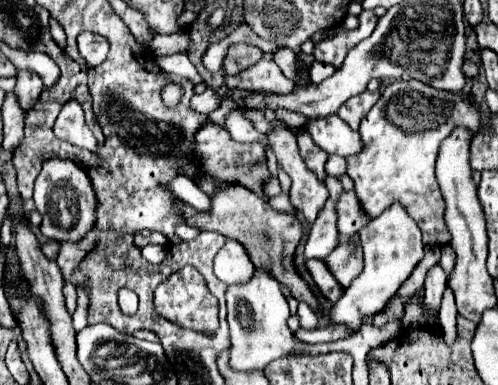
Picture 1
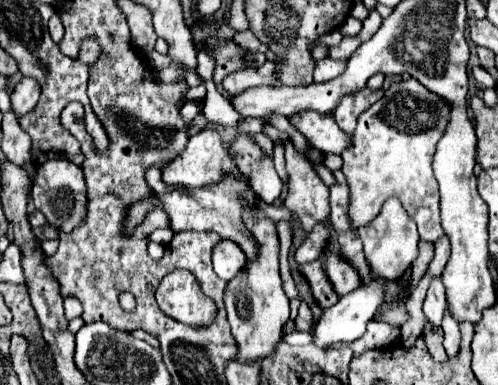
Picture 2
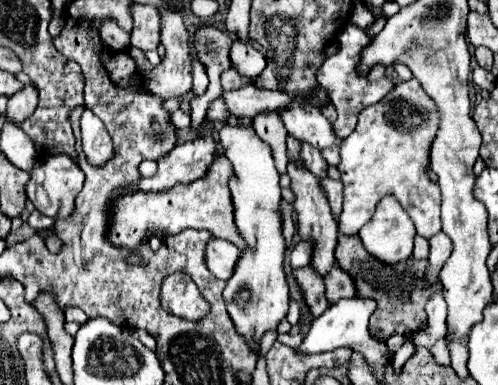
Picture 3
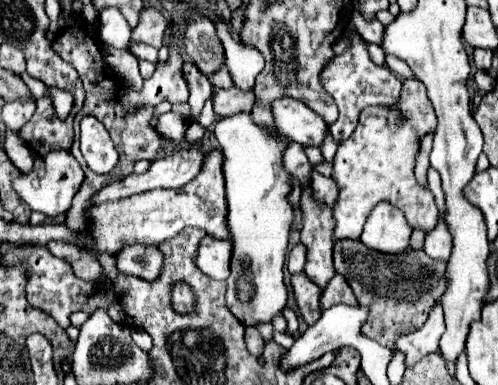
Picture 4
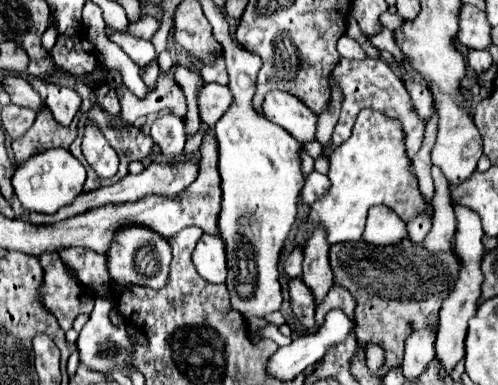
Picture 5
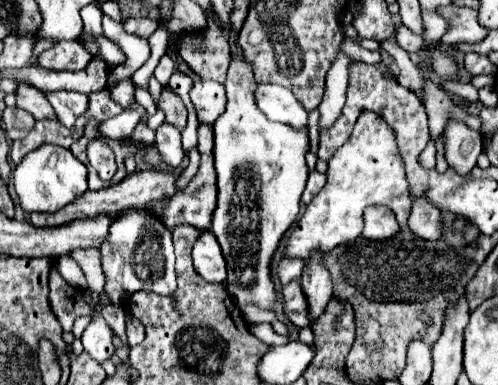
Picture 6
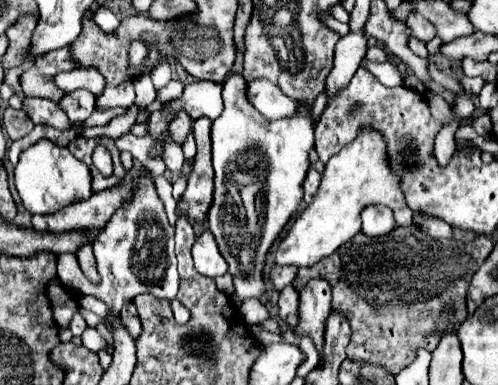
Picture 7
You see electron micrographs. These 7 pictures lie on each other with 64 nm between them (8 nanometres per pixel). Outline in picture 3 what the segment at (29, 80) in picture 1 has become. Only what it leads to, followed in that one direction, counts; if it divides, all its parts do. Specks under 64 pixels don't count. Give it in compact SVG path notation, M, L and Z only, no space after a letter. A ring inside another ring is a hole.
M24 86L24 92L18 92L18 96L12 96L6 106L6 120L12 124L20 124L26 118L30 118L38 104L38 92L32 86Z

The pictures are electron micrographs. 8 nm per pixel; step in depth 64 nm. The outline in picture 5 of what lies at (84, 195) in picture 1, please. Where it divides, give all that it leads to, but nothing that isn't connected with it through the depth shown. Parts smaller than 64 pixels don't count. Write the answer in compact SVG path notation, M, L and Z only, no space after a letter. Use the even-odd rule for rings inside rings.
M48 148L44 152L30 156L16 168L12 176L12 186L24 210L56 214L62 206L70 204L82 192L84 180L86 180L86 168L72 156L70 150Z

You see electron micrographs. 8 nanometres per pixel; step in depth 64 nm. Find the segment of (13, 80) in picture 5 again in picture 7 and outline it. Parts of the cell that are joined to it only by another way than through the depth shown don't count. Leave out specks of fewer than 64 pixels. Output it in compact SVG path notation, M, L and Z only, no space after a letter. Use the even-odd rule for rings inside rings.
M24 98L24 112L34 124L48 124L58 130L70 130L72 126L66 112L52 100Z

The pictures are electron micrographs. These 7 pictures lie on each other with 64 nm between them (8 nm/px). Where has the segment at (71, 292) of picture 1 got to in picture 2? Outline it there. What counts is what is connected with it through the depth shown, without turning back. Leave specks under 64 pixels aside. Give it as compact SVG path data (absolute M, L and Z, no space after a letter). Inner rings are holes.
M68 297L64 300L64 311L68 321L76 317L81 317L83 314L80 301L74 297Z

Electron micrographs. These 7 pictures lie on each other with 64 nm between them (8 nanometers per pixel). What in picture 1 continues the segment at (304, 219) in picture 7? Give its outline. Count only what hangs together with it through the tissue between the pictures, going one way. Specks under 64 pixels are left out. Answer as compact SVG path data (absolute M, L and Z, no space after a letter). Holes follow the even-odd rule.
M398 80L398 82L392 82L390 86L386 86L378 104L372 106L372 110L360 122L358 132L360 132L364 148L354 156L346 156L346 162L348 162L346 174L354 182L354 192L358 196L362 212L370 218L376 218L384 212L384 208L388 208L388 204L400 202L404 206L404 210L416 220L418 228L422 230L424 244L444 246L446 242L450 242L448 228L444 224L444 202L442 202L442 194L438 190L434 164L436 164L436 156L438 156L438 146L452 132L454 124L456 126L462 124L462 126L470 128L472 134L480 132L480 128L482 128L480 108L468 96L440 92L432 86L426 86L416 80L408 80L408 82Z

